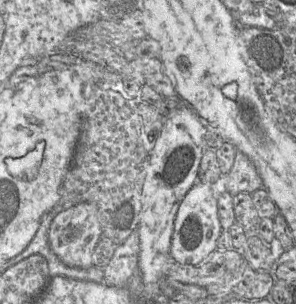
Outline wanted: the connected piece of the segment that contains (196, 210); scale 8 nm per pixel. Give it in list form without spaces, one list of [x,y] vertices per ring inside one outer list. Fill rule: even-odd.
[[[197,181],[178,207],[172,232],[170,256],[179,264],[198,265],[216,250],[222,226],[218,214],[218,195],[212,192],[210,185]]]

